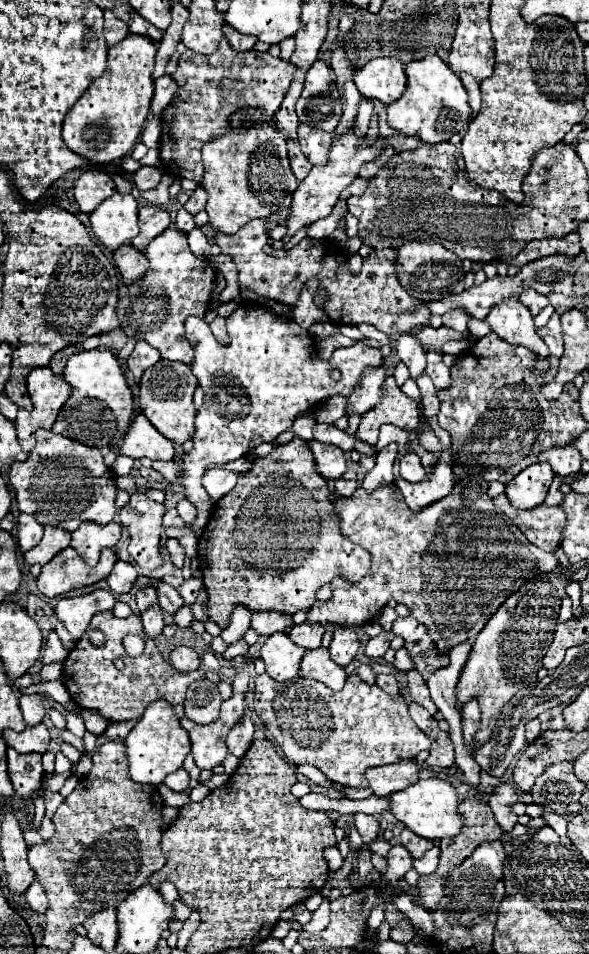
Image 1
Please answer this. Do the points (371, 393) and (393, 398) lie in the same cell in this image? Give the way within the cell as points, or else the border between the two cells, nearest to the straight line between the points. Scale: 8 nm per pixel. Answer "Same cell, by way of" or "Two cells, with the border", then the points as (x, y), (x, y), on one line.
Two cells, with the border (361, 416), (366, 411), (376, 407), (382, 400), (387, 376)

